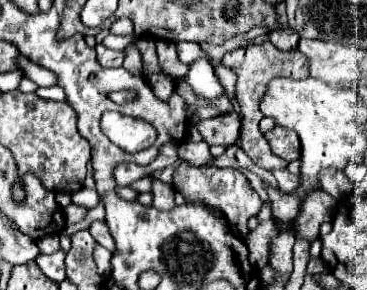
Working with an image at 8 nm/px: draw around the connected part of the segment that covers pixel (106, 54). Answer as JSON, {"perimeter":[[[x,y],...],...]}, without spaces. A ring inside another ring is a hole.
{"perimeter":[[[96,45],[96,53],[98,53],[98,63],[102,67],[114,67],[114,65],[122,65],[124,53],[122,51],[112,51],[104,45]]]}

